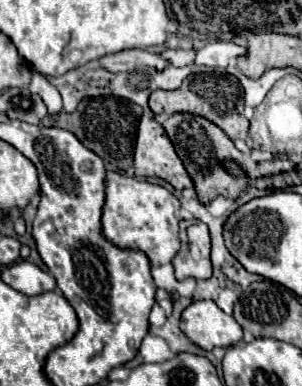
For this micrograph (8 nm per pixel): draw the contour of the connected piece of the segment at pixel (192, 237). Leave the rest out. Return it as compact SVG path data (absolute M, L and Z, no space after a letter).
M189 219L179 223L181 229L181 251L173 259L175 277L183 281L187 277L193 279L209 279L211 277L211 261L209 261L209 231L207 225Z

